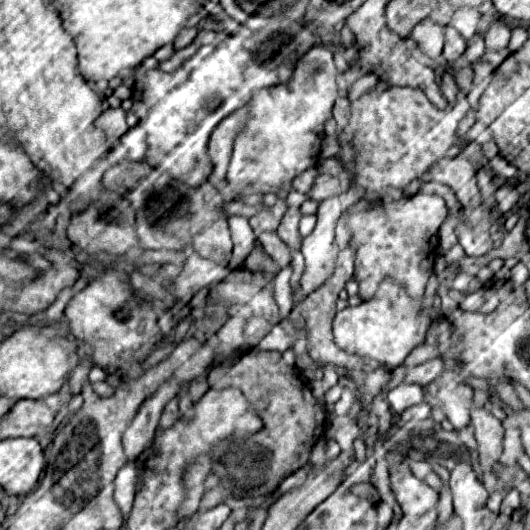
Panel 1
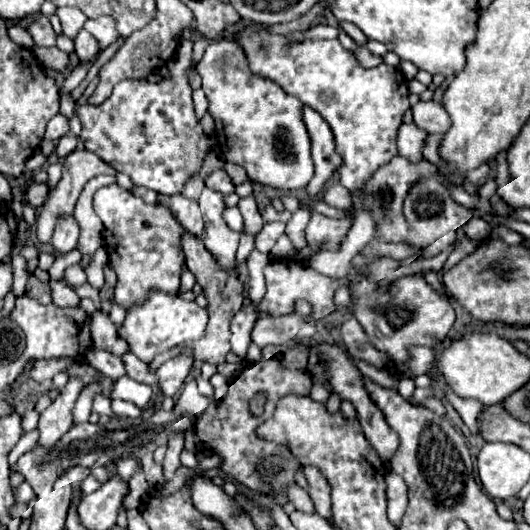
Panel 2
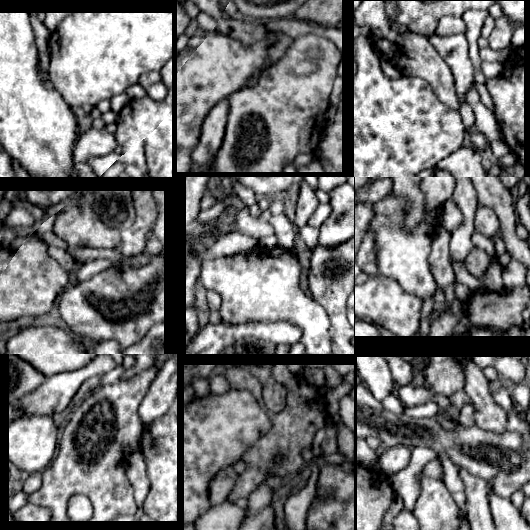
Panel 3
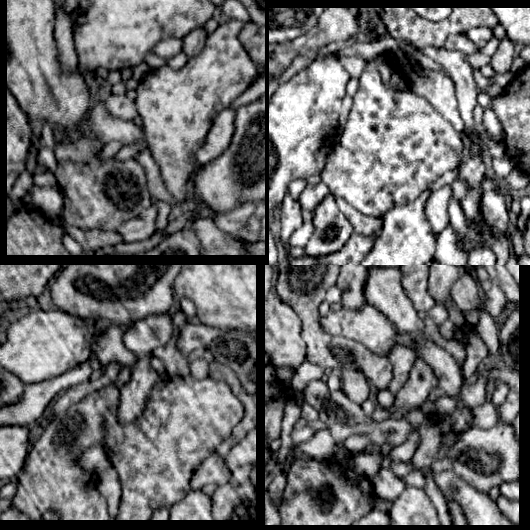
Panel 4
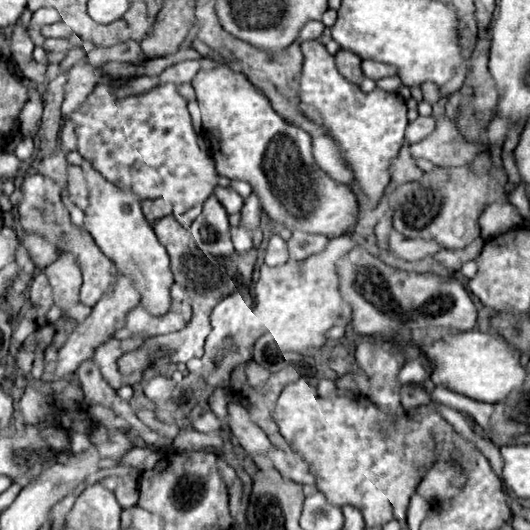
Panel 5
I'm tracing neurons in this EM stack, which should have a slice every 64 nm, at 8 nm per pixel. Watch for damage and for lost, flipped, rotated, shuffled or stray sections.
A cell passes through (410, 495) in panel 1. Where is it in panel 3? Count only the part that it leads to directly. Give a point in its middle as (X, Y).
(437, 512)

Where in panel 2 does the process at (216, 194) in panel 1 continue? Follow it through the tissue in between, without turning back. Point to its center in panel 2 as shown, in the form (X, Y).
(336, 197)

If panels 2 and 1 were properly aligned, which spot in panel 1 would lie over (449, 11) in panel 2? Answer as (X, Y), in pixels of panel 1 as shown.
(90, 17)

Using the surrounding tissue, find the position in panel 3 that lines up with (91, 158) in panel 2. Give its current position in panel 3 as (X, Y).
(450, 155)

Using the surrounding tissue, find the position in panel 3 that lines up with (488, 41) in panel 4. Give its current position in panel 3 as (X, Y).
(487, 24)

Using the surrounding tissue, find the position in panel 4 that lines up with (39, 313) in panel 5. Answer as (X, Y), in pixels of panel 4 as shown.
(471, 318)

